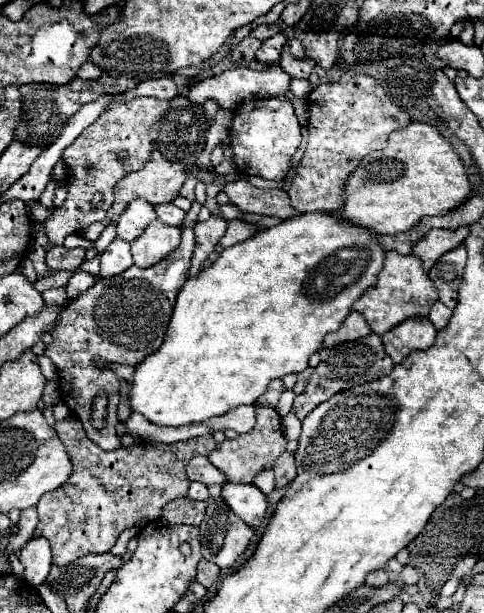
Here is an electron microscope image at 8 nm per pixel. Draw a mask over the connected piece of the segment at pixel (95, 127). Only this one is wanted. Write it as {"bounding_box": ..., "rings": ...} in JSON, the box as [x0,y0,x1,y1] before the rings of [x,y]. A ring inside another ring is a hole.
{"bounding_box":[45,97,169,245],"rings":[[[135,97],[127,103],[113,101],[109,109],[63,151],[63,161],[67,165],[67,197],[63,205],[45,221],[45,235],[51,245],[63,245],[67,235],[81,233],[87,229],[87,225],[107,217],[107,211],[113,203],[115,183],[125,175],[139,171],[147,163],[151,153],[149,127],[167,109],[169,101],[155,97]],[[97,191],[103,193],[103,207],[91,209],[91,197]]]}

